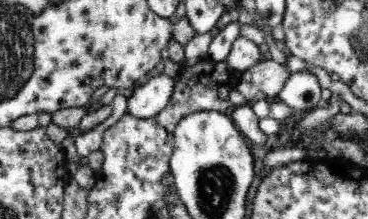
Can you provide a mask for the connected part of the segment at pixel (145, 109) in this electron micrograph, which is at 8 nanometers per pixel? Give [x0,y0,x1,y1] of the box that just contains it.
[124,73,175,120]

